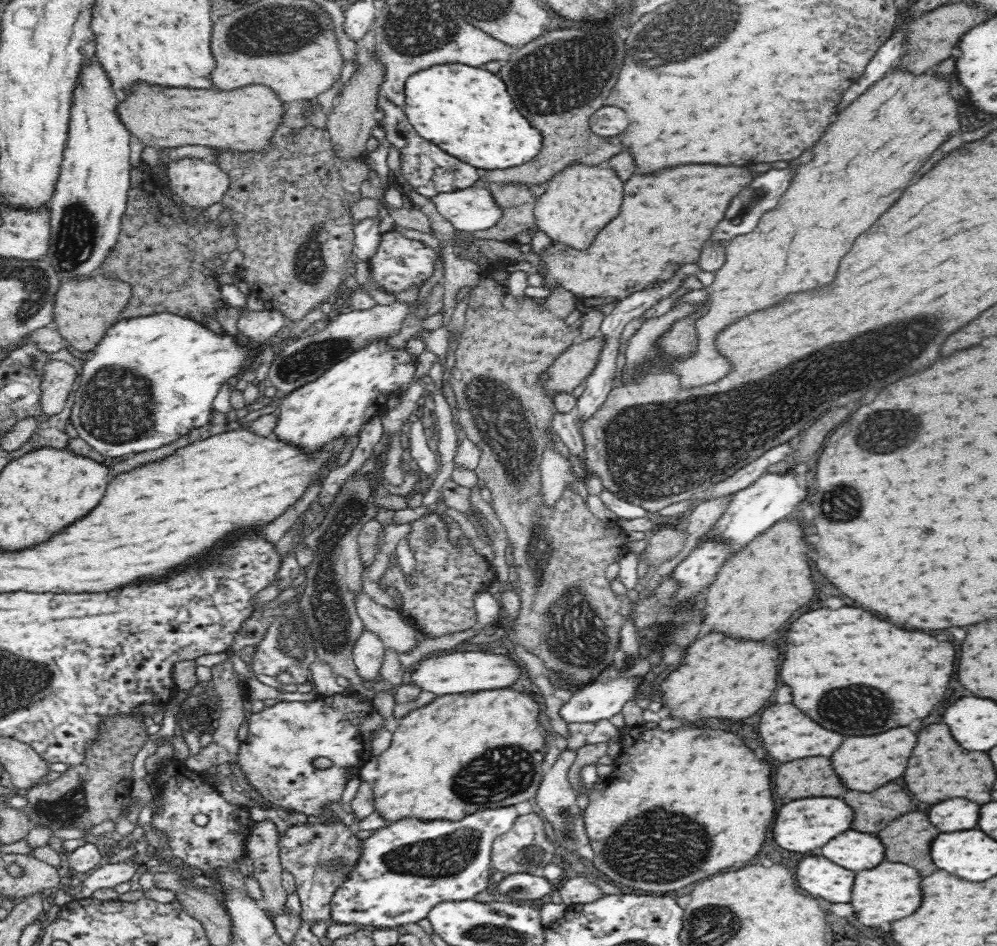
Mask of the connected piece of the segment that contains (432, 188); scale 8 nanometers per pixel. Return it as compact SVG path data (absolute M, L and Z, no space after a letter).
M382 95L378 98L381 128L386 131L386 140L400 150L400 171L402 178L409 184L411 190L424 196L434 198L440 193L451 193L476 187L481 181L477 168L459 161L457 158L446 154L441 148L436 148L434 143L422 138L410 124L406 113L400 106L394 106Z

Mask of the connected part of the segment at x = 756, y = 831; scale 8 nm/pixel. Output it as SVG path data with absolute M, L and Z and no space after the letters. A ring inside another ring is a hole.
M694 724L676 730L625 727L620 742L621 753L613 760L611 774L591 788L589 803L583 813L586 834L595 853L594 865L608 878L624 886L664 894L748 862L762 850L768 826L774 822L776 812L770 778L772 768L766 760L758 758L740 736L730 730ZM682 862L686 862L686 874L672 874Z

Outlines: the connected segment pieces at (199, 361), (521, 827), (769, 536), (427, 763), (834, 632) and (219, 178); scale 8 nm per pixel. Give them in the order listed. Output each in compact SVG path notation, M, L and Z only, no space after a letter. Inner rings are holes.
M158 313L150 316L141 316L136 318L124 319L116 321L100 339L100 342L90 351L90 360L83 362L83 369L80 378L80 386L76 392L73 392L71 399L73 402L73 410L71 411L70 421L74 423L76 431L79 436L82 437L93 448L96 448L100 454L104 456L126 456L126 454L140 454L140 452L150 452L150 450L158 450L162 446L168 446L184 436L188 436L192 430L197 430L207 425L210 425L211 419L214 417L214 402L223 390L224 385L229 384L232 378L236 380L238 374L242 374L248 368L250 360L254 356L258 356L256 360L259 360L261 355L260 344L256 343L256 346L244 346L242 342L238 342L238 338L234 338L232 334L228 332L214 332L206 326L202 326L200 322L196 320L190 320L177 314L172 313Z
M538 809L528 814L522 814L513 822L512 828L498 837L492 845L490 865L492 871L499 871L504 874L516 874L518 872L540 875L546 864L551 864L557 856L554 854L555 841L550 839L544 831L544 818Z
M785 517L774 523L763 533L758 533L741 549L724 559L715 574L712 584L706 588L704 611L708 616L702 620L704 632L726 630L738 638L764 638L778 630L788 618L810 600L814 594L814 584L810 580L808 550L806 550L804 527L793 517Z
M511 688L437 696L428 704L414 709L410 714L401 718L399 721L399 729L393 734L389 748L381 754L380 760L377 759L378 770L380 770L380 780L376 780L376 782L372 784L376 811L378 811L387 822L397 821L406 817L416 817L423 821L433 821L436 819L457 821L477 810L515 805L518 804L518 802L524 802L524 800L533 801L536 792L538 792L538 788L540 788L540 784L542 784L543 776L545 775L542 771L542 762L546 752L545 743L548 740L546 732L538 722L539 714L540 702L534 699L533 695L514 691L514 689ZM480 750L494 750L494 752L502 752L504 756L498 758L498 754L494 754L494 762L492 762L492 760L490 760L490 762L474 762L474 754L476 754L476 758L478 758ZM526 750L542 750L544 754L534 754L534 756L532 756L532 754L526 754Z
M844 606L838 610L830 610L830 608L820 608L820 610L812 610L806 612L804 616L800 616L788 630L788 640L786 640L786 652L784 652L784 660L782 660L782 668L780 668L780 678L792 688L794 692L794 704L806 712L812 720L820 722L824 728L840 732L844 736L872 736L872 734L880 734L882 730L890 730L896 726L908 726L914 716L926 716L928 710L916 710L916 706L934 706L942 700L944 692L948 690L950 678L954 674L954 660L956 660L956 648L952 642L940 642L930 634L924 632L916 632L916 630L902 630L898 626L894 626L892 622L880 620L870 612L864 612L860 608L852 608L852 606Z
M202 159L168 161L167 185L176 198L193 210L205 211L221 202L230 186L226 172L217 163L204 163Z

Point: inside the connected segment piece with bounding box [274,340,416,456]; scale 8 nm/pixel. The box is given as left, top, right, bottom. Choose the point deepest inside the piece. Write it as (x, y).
(338, 404)

